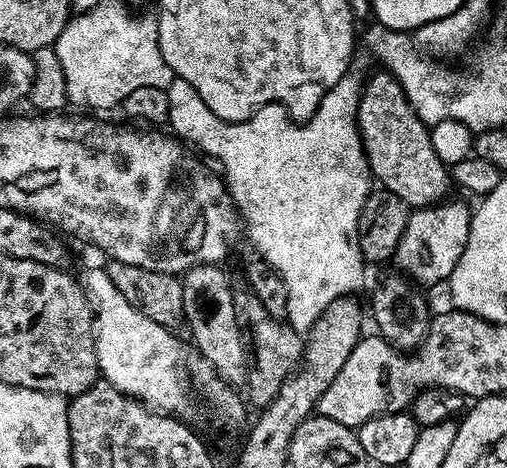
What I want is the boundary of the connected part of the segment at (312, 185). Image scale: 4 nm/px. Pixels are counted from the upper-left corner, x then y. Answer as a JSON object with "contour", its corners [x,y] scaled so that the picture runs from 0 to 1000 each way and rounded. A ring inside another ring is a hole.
{"contour":[[[690,150],[680,156],[677,167],[669,167],[669,175],[647,197],[623,231],[621,244],[606,259],[592,261],[576,252],[572,241],[560,226],[546,220],[529,222],[515,229],[499,241],[489,256],[477,256],[471,263],[456,263],[452,256],[432,252],[428,244],[393,207],[391,197],[373,175],[343,165],[339,177],[327,188],[331,201],[331,267],[339,269],[339,284],[363,306],[389,312],[406,335],[416,333],[428,342],[436,361],[440,380],[446,389],[446,402],[458,415],[460,427],[473,449],[483,481],[483,500],[497,526],[517,545],[517,558],[529,568],[538,571],[552,585],[554,598],[560,603],[566,620],[566,662],[562,675],[566,688],[584,709],[596,714],[607,712],[617,699],[617,690],[631,679],[633,667],[645,654],[653,654],[653,645],[667,641],[671,632],[696,632],[702,615],[720,598],[722,558],[712,551],[712,528],[704,515],[704,487],[712,479],[712,453],[720,444],[720,436],[728,425],[732,408],[732,370],[728,363],[728,335],[720,331],[720,310],[712,295],[712,278],[704,271],[704,229],[712,224],[712,201],[716,194],[716,162],[702,150]]]}

